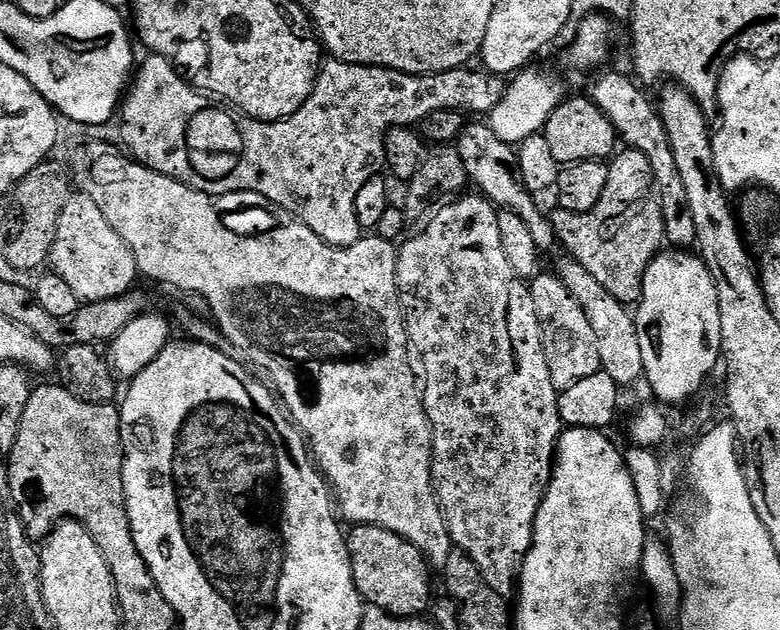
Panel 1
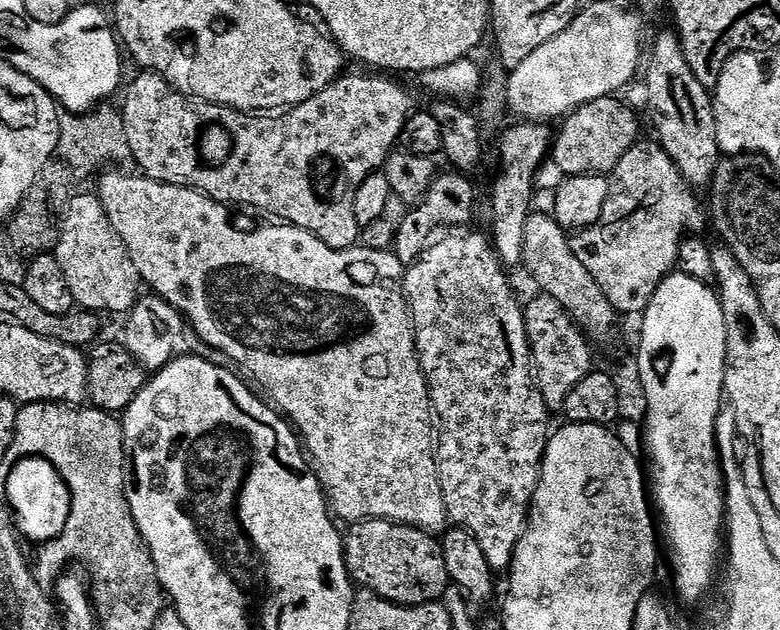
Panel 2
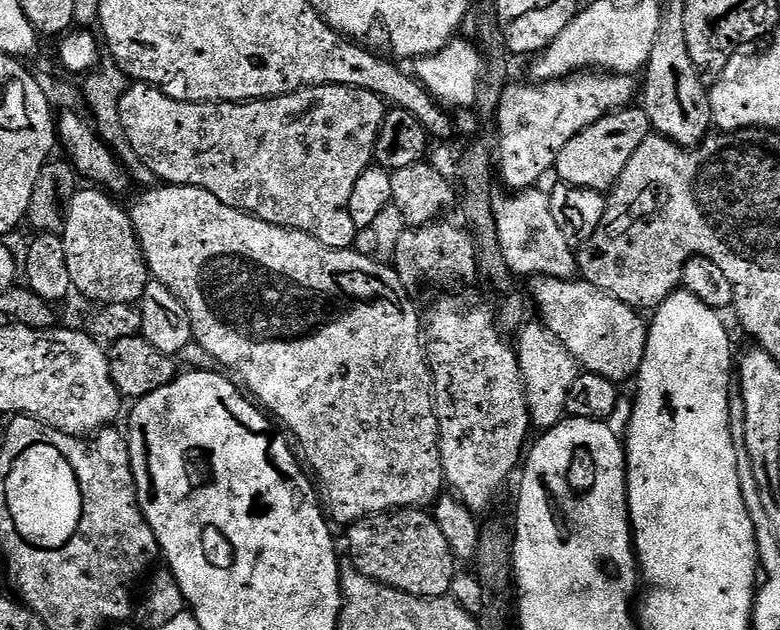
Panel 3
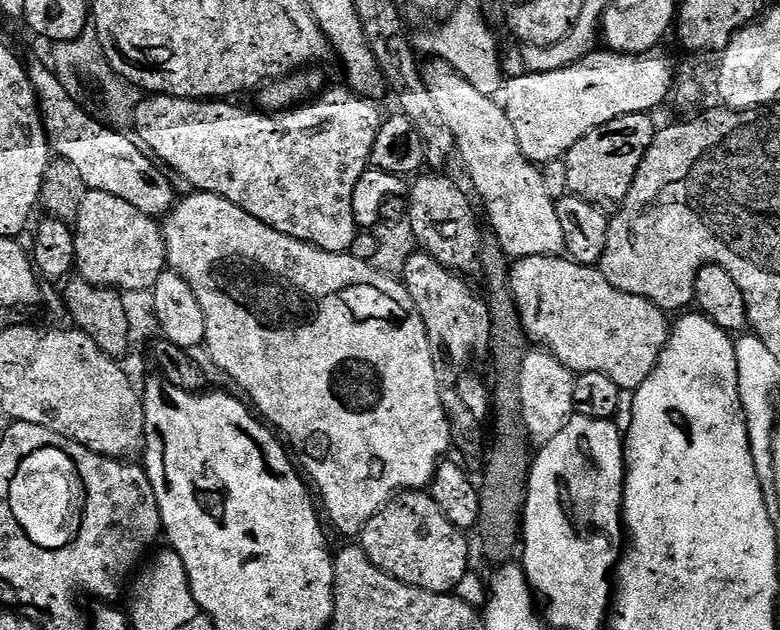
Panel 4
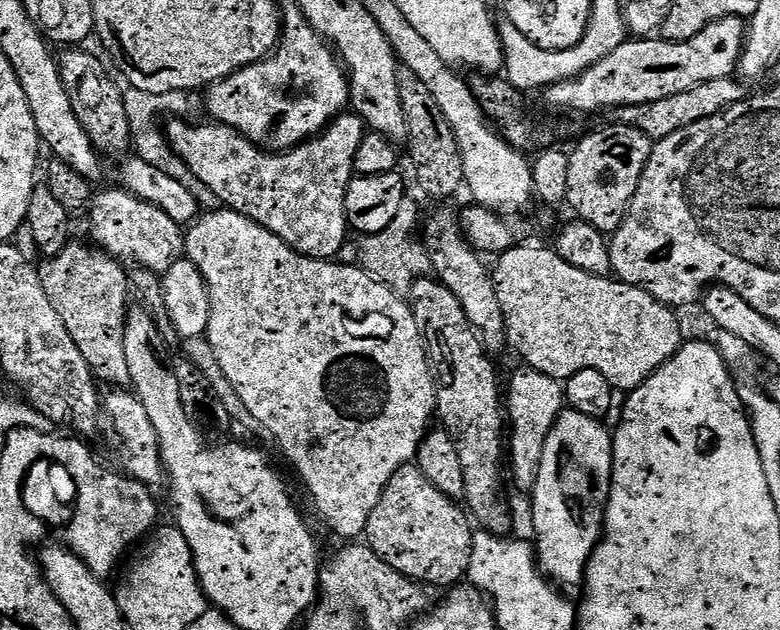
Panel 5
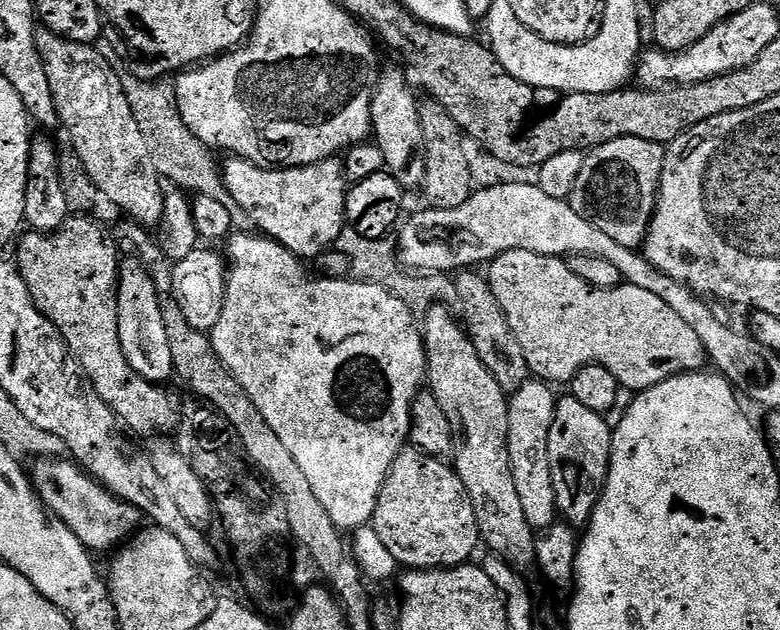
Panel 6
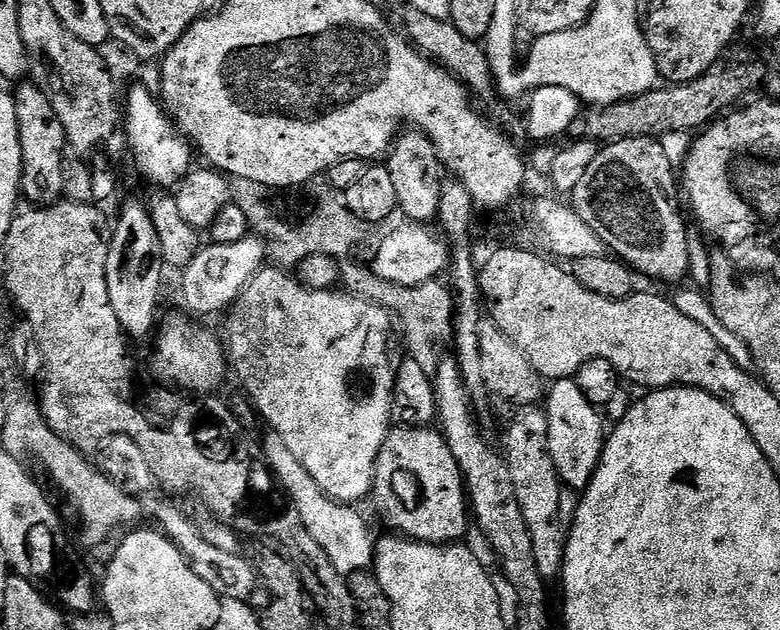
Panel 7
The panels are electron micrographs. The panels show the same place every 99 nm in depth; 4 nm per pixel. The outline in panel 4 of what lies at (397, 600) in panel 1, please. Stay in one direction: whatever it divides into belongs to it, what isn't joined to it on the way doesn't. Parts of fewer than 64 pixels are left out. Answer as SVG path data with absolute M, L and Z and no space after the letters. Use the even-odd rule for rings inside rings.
M409 490L392 497L358 534L359 547L374 562L376 568L390 574L396 582L406 582L427 592L455 593L458 582L470 572L468 540L438 510L431 494L424 490Z

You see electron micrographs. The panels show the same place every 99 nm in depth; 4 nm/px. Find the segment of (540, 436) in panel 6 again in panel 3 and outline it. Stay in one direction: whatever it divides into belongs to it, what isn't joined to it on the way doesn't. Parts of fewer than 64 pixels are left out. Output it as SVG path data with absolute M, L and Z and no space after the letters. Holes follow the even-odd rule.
M525 323L518 332L520 341L515 341L516 357L520 363L520 376L524 380L524 394L528 397L528 413L533 429L547 430L558 426L565 419L570 398L570 386L581 376L575 358L566 346L544 324Z

